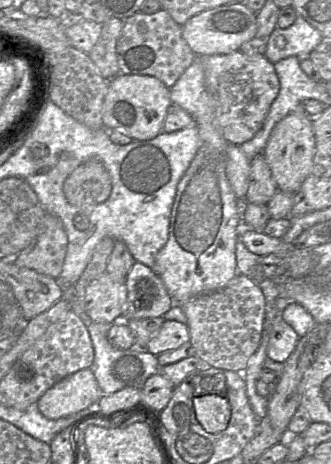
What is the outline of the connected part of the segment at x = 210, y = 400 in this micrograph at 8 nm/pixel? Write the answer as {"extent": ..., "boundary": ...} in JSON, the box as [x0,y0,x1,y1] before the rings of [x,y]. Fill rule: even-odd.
{"extent":[193,394,231,434],"boundary":[[[209,394],[193,397],[195,416],[203,429],[211,434],[225,430],[231,418],[231,406],[225,397]]]}

